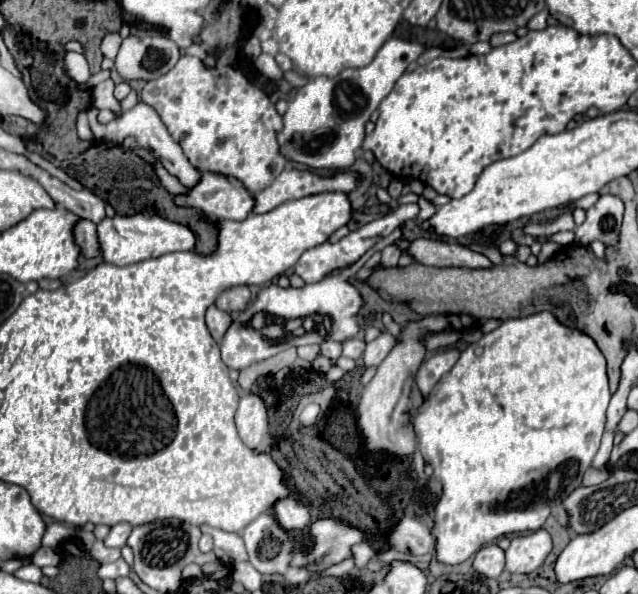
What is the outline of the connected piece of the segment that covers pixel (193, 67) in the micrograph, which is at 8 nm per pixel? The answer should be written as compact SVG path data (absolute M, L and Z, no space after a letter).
M182 55L172 71L144 85L140 99L156 109L172 139L200 171L238 179L250 193L258 193L286 167L276 143L282 117L268 95L238 69L210 69L198 57Z

